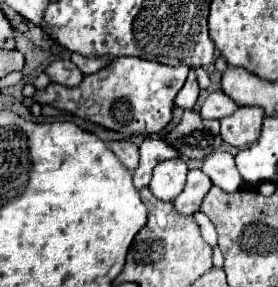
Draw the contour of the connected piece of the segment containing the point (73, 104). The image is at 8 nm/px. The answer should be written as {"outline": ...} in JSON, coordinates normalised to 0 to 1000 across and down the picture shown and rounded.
{"outline":[[[428,199],[392,233],[306,261],[291,296],[227,303],[183,289],[162,310],[119,324],[119,352],[140,366],[212,373],[227,387],[270,394],[299,415],[320,415],[378,449],[428,456],[457,477],[471,470],[558,470],[594,449],[622,415],[622,345],[665,296],[680,233],[608,233],[558,213],[507,213],[493,199]]]}

